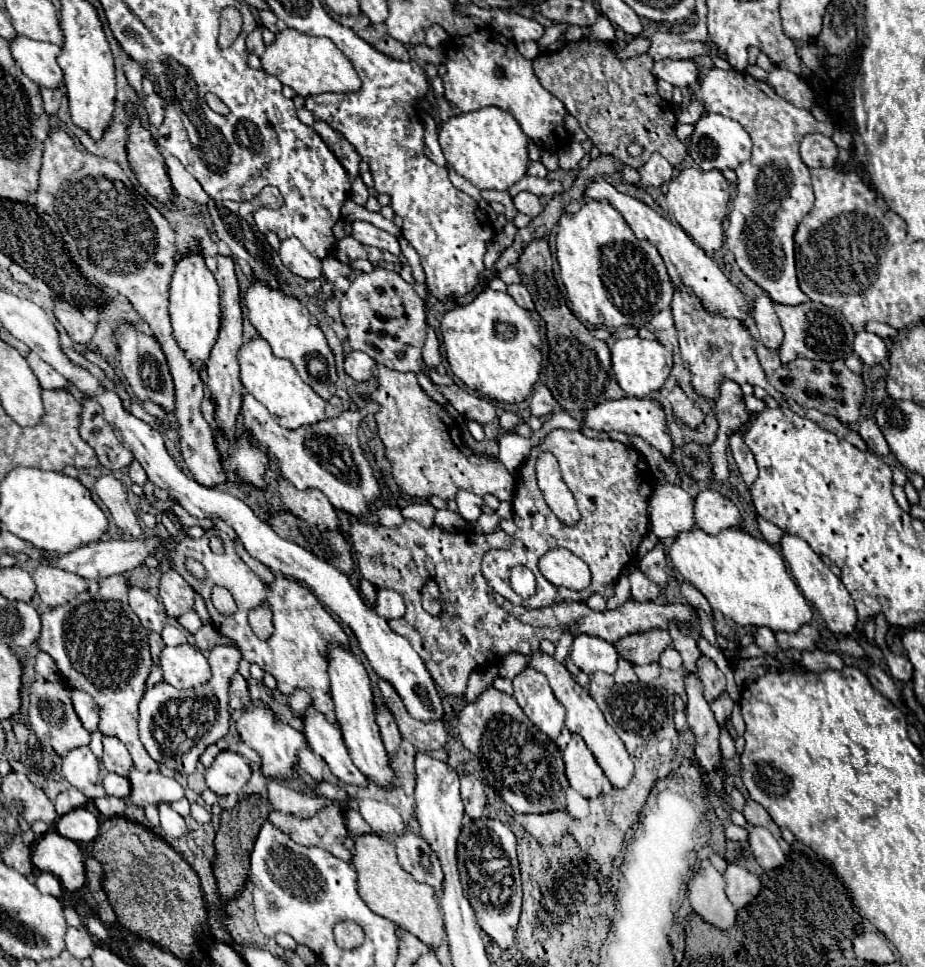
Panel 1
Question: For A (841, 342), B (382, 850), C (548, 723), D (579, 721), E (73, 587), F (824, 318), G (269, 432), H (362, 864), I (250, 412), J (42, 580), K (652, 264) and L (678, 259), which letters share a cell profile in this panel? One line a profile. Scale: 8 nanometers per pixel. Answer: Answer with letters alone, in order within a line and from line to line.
A F
B H
C
D
E J
G I
K
L

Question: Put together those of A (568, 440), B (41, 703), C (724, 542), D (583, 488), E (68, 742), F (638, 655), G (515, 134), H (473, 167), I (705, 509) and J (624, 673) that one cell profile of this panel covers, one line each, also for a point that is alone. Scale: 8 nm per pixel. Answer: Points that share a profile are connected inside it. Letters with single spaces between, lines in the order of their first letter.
A D
B E
C
F
G H
I
J

